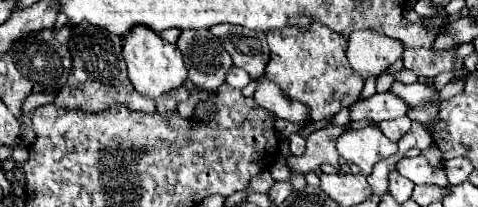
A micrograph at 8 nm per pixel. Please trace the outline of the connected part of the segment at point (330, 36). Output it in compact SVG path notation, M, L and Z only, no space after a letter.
M313 24L309 32L297 28L267 32L267 42L271 48L271 60L265 68L267 80L275 82L291 100L307 104L313 122L335 116L341 108L351 106L359 98L365 80L355 76L353 68L349 68L345 56L347 40L339 34L329 32L329 28L321 24Z

